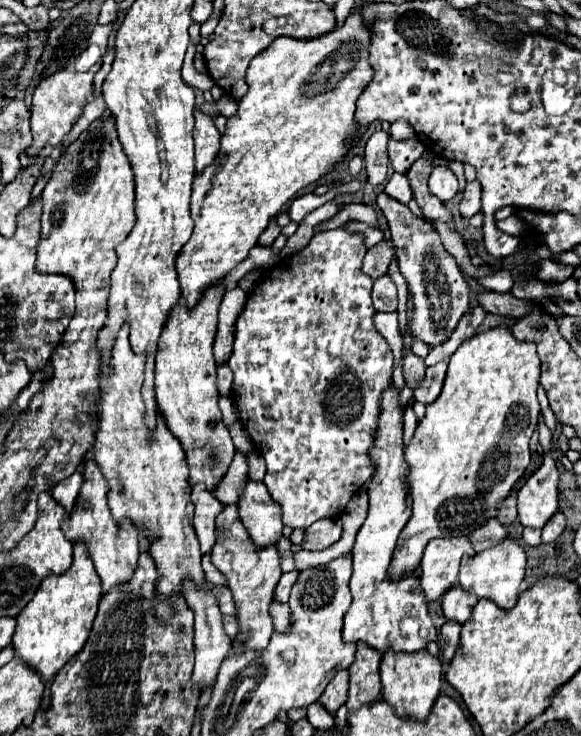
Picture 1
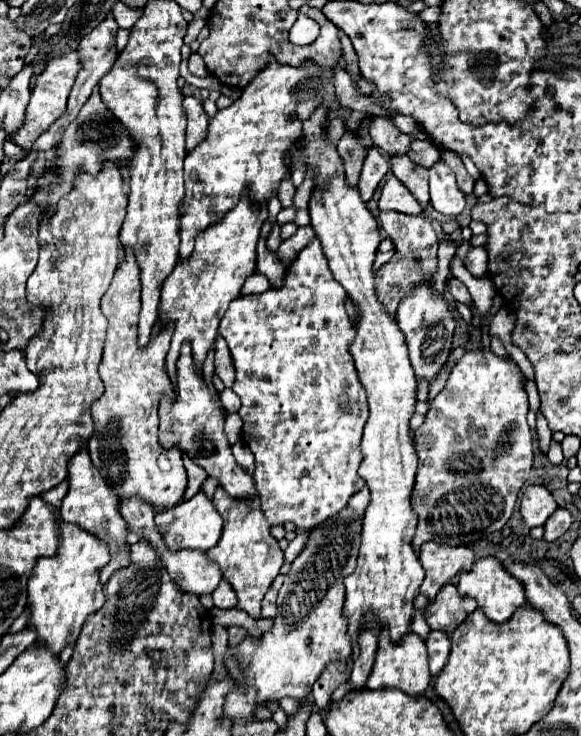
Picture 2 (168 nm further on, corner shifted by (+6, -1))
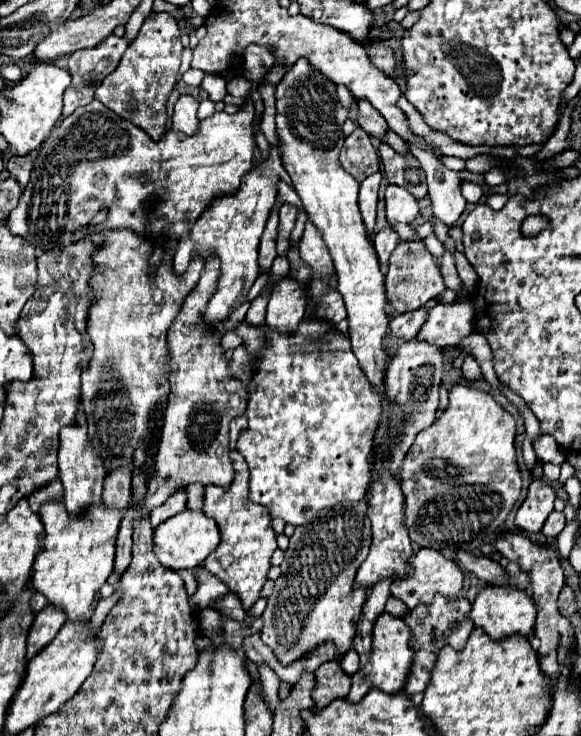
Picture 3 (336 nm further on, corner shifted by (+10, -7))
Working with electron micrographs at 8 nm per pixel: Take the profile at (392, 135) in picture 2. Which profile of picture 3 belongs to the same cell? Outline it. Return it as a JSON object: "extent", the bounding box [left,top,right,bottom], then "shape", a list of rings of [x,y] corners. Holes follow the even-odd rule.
{"extent":[358,99,388,139],"shape":[[[360,99],[358,101],[358,125],[368,135],[372,135],[376,139],[382,139],[384,137],[384,131],[388,129],[386,119],[374,107],[370,107],[370,103],[366,99]]]}

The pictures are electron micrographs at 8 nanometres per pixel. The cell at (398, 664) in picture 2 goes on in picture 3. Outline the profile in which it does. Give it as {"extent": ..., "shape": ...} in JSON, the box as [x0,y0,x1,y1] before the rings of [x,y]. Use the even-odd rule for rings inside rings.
{"extent":[348,613,414,701],"shape":[[[382,613],[376,623],[374,623],[374,633],[372,633],[372,653],[370,653],[370,663],[364,665],[356,675],[352,675],[352,689],[348,693],[348,701],[358,701],[362,699],[372,687],[384,691],[384,693],[400,693],[404,689],[410,663],[414,657],[414,651],[410,651],[410,629],[400,617],[394,617],[390,613]]]}

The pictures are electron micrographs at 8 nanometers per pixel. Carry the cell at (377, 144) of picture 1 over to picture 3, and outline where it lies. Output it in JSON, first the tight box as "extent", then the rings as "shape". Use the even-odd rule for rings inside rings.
{"extent":[360,173,382,239],"shape":[[[374,173],[370,177],[366,177],[360,183],[360,211],[362,211],[362,219],[366,225],[366,233],[372,239],[374,237],[374,223],[376,223],[376,205],[378,205],[378,187],[380,187],[380,179],[382,173]]]}

